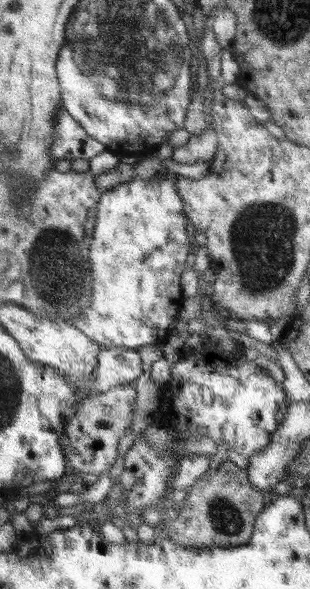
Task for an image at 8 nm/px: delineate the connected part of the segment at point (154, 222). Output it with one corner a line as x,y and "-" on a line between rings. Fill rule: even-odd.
139,174
136,179
124,184
118,185
116,188
102,193
100,200
96,205
97,223
93,230
93,238
91,238
89,247
89,270
91,270
91,300
90,304
84,308
78,316
75,316
71,322
83,334
86,334
92,341
95,341
102,349
109,347
125,347
128,349
139,349
141,346
149,346
149,344
163,344
170,333
170,327
176,320
176,316
182,308
184,302
184,294
181,288
181,275
186,266
185,261
189,256
190,242
186,228
186,219
183,211
183,204
177,190
174,186
174,180
177,175
169,174
162,176
159,174
154,180
141,178

